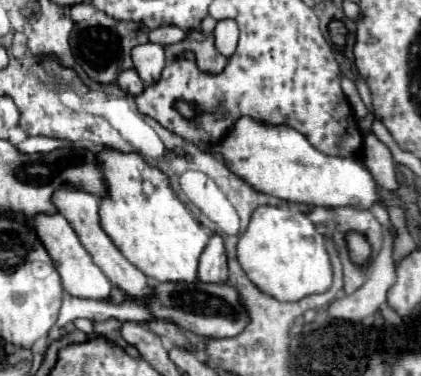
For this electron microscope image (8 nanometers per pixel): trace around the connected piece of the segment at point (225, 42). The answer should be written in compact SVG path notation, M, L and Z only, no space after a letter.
M223 19L217 23L215 31L215 45L217 49L225 55L225 57L231 57L237 49L237 39L239 39L239 29L237 29L237 23L231 21L231 19Z

